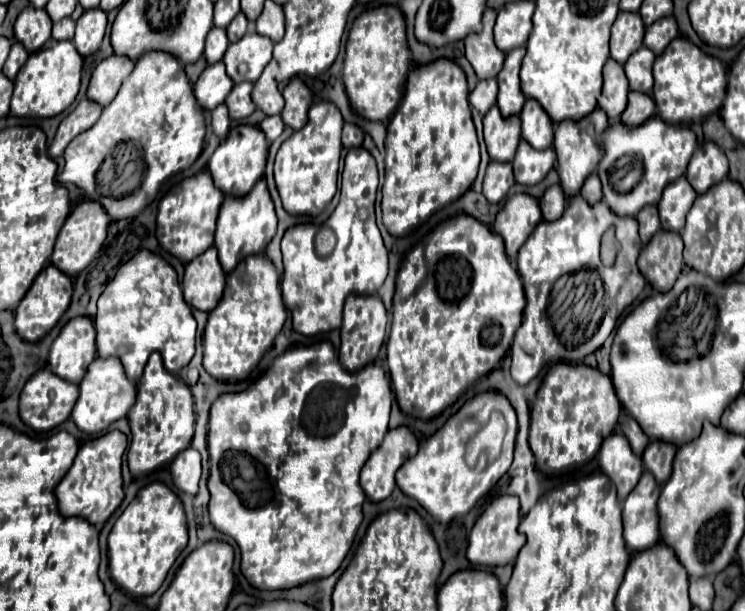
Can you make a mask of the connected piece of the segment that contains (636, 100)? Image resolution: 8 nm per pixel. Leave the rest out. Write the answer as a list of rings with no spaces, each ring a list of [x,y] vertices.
[[[630,91],[628,95],[628,107],[626,111],[620,115],[620,121],[634,129],[638,125],[642,125],[646,119],[654,117],[656,113],[656,105],[654,105],[654,99],[646,93],[638,93],[638,91]]]

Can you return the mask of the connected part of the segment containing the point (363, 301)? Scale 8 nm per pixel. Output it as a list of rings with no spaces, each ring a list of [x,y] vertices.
[[[350,295],[344,305],[344,323],[342,323],[342,345],[340,345],[340,363],[348,371],[358,371],[364,365],[372,363],[384,343],[388,325],[388,313],[378,295]]]

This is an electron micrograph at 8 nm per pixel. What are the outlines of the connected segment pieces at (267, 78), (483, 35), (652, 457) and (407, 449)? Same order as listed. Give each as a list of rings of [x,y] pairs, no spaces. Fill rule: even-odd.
[[[272,59],[266,65],[260,79],[254,83],[254,91],[252,91],[252,99],[254,99],[256,107],[262,109],[266,115],[278,115],[284,107],[284,97],[274,79],[276,71],[278,71],[278,63]]]
[[[486,9],[484,13],[484,29],[476,35],[468,35],[464,39],[466,43],[466,59],[474,67],[478,79],[490,79],[496,77],[504,65],[504,53],[494,45],[492,27],[496,21],[496,11]]]
[[[652,441],[642,455],[644,467],[652,471],[658,483],[666,483],[672,473],[674,455],[676,455],[676,445],[670,445],[664,441]]]
[[[408,427],[390,429],[382,445],[372,451],[368,461],[360,471],[360,487],[366,497],[374,503],[384,501],[394,491],[394,473],[398,467],[414,457],[418,451],[418,441]]]

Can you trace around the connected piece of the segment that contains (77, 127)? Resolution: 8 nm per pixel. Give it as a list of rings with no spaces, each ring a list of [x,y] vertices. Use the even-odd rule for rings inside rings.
[[[82,99],[76,105],[76,109],[68,117],[62,119],[62,123],[58,127],[58,133],[56,133],[56,137],[54,137],[54,141],[52,141],[50,149],[48,149],[50,157],[60,157],[64,153],[64,149],[68,147],[68,143],[76,135],[90,129],[98,121],[100,113],[102,113],[102,107],[98,103],[94,103],[90,99]]]

